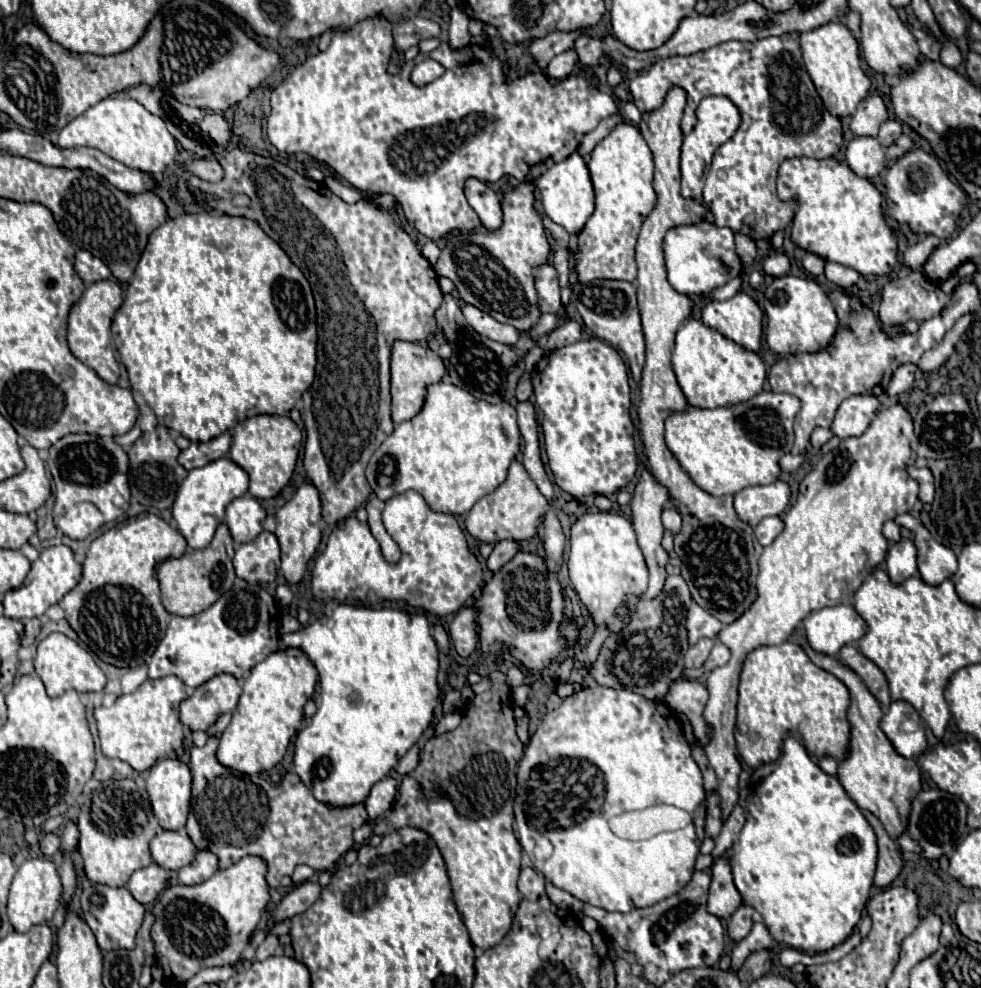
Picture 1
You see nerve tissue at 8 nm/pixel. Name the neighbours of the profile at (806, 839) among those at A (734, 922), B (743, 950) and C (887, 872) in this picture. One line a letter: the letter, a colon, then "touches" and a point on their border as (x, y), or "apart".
A: touches (750, 907)
B: touches (767, 930)
C: touches (876, 843)

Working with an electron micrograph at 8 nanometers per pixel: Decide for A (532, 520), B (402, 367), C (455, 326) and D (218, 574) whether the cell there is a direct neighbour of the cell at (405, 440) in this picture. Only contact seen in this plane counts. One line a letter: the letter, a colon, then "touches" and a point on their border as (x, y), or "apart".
A: touches (493, 489)
B: touches (422, 402)
C: touches (472, 394)
D: apart

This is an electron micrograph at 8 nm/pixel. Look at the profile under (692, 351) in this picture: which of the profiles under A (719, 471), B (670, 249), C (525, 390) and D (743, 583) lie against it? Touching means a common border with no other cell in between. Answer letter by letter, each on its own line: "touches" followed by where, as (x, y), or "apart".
A: touches (728, 404)
B: apart
C: apart
D: touches (672, 366)

